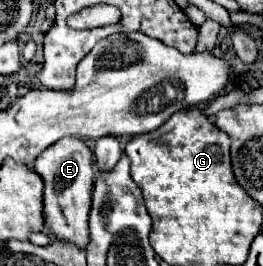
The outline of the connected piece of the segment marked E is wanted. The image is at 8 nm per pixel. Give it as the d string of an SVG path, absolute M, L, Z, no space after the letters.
M65 137L53 143L49 149L45 149L45 153L37 157L33 167L45 181L43 199L47 229L63 241L69 241L77 247L85 247L89 241L87 217L91 209L91 189L95 181L91 149L79 137Z

